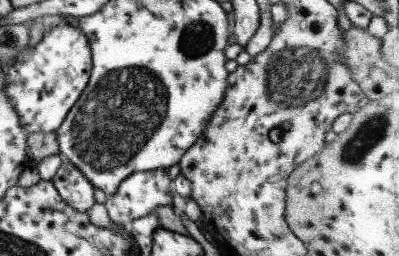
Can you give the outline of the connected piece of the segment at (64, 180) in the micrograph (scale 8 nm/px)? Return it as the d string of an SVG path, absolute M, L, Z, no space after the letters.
M62 158L50 181L69 207L85 213L93 205L93 186L69 160Z

